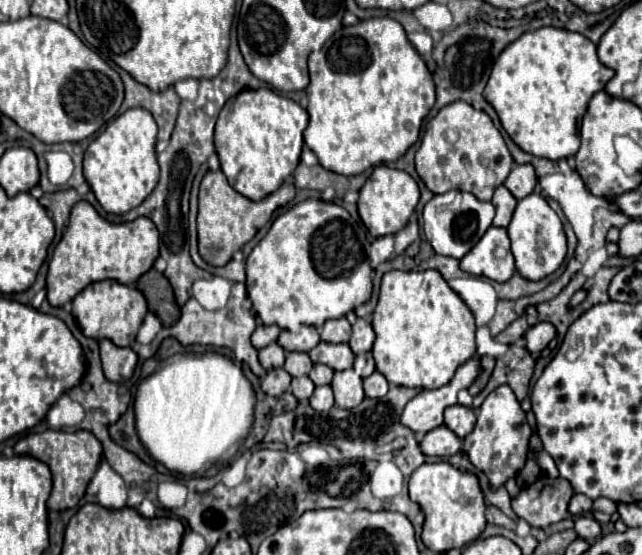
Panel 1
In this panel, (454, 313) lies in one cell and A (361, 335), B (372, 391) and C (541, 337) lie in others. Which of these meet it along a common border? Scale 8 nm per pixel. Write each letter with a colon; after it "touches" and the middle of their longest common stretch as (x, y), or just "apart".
A: touches (373, 332)
B: touches (383, 376)
C: apart

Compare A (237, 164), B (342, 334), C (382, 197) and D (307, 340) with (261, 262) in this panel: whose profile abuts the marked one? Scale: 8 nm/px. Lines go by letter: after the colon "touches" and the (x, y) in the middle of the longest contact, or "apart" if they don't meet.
A: apart
B: touches (330, 319)
C: touches (366, 229)
D: touches (301, 325)

